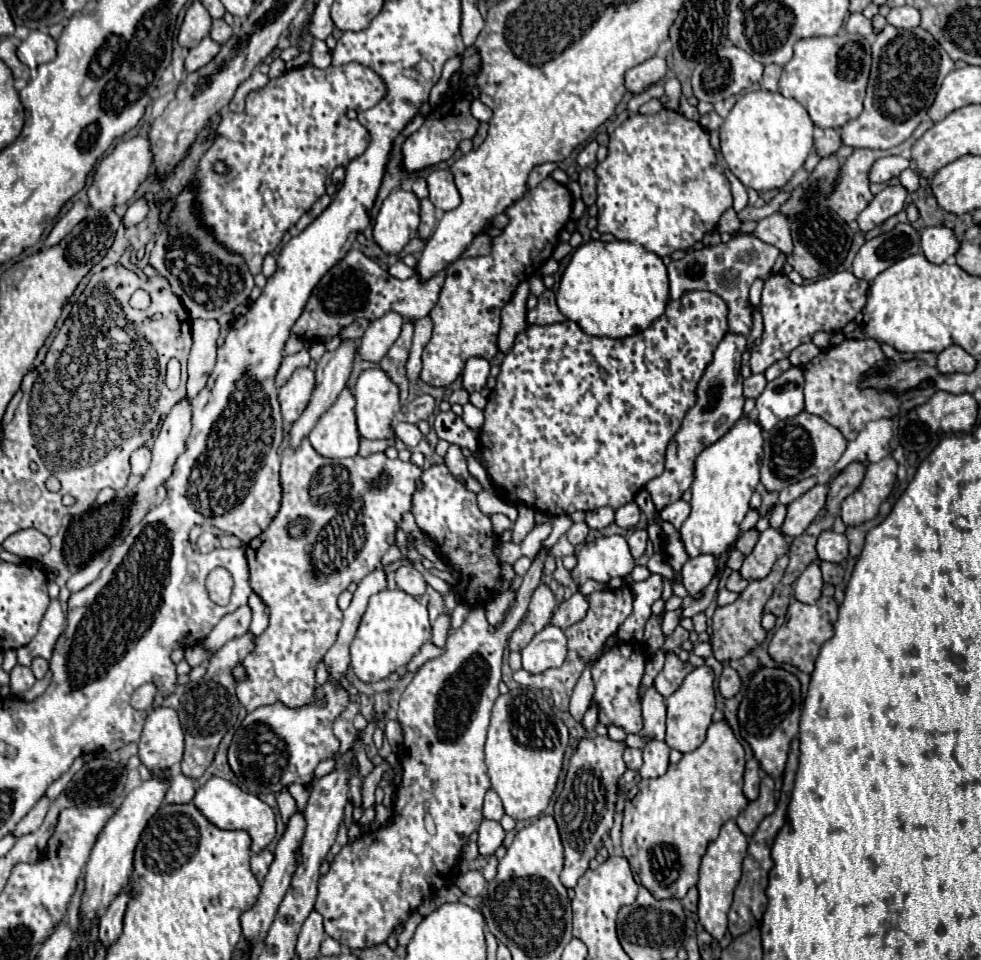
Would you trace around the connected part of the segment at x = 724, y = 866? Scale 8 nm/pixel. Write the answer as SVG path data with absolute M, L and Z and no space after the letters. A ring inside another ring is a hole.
M728 820L722 826L720 836L708 844L708 850L702 858L700 880L698 880L698 890L700 890L698 918L700 918L700 924L704 926L704 930L708 934L712 934L712 938L716 938L716 940L720 940L728 930L728 910L732 906L734 888L740 880L740 870L742 870L742 860L746 856L746 848L748 848L746 836L740 832L740 828L736 826L734 820Z

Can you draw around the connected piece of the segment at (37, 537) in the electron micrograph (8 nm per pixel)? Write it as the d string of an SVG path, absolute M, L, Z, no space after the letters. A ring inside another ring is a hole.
M18 530L2 542L2 548L22 560L38 560L50 550L50 540L38 530Z

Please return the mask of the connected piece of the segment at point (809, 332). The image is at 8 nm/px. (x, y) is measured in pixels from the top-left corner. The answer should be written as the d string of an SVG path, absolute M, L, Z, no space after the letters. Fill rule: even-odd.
M848 270L800 286L790 282L790 278L782 272L772 274L762 288L764 332L762 332L762 342L752 348L752 358L750 358L752 372L760 374L774 362L788 358L794 348L810 342L816 332L828 332L828 334L842 332L842 328L848 322L852 322L854 316L864 308L866 288L868 282L856 278Z

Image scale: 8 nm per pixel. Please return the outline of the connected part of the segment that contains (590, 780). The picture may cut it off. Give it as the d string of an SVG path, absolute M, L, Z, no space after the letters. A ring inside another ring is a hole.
M596 736L594 740L580 740L578 750L570 760L570 768L564 780L564 788L554 804L554 818L564 844L564 870L560 874L560 882L566 888L574 888L580 874L588 870L588 862L596 856L598 848L604 846L608 832L614 820L616 806L616 784L620 776L626 772L626 764L622 760L626 744L612 742L608 736Z

